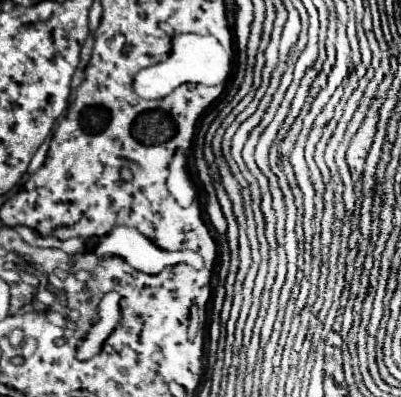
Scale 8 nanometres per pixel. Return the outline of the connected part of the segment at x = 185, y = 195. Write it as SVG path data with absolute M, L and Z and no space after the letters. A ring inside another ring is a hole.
M178 149L169 166L167 187L181 207L188 207L197 197L196 190L186 171L185 152Z

